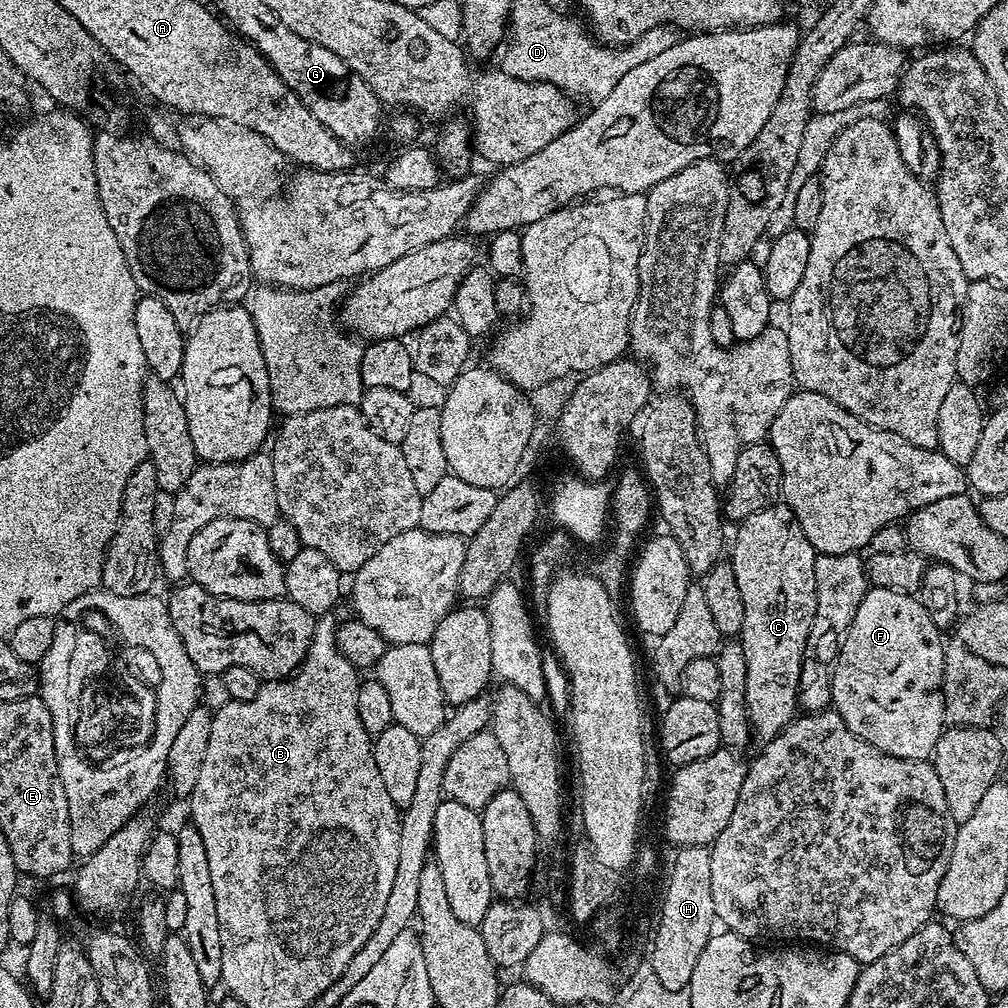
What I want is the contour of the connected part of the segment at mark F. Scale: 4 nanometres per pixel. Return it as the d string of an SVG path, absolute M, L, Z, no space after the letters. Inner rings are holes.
M869 587L867 594L858 606L858 614L854 614L854 622L846 630L840 642L840 653L836 659L836 667L832 670L832 703L831 707L846 722L846 726L858 738L862 738L870 746L890 754L894 758L907 760L928 760L936 748L938 738L944 732L946 721L944 718L944 645L941 629L934 626L930 614L919 602L915 595L907 592L895 592L885 588Z

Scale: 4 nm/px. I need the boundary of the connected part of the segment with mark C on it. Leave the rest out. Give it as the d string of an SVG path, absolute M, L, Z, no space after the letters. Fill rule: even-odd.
M777 502L766 506L762 510L758 510L758 514L750 514L750 518L739 521L736 532L736 541L730 544L730 563L734 574L738 578L738 590L742 593L742 606L746 606L746 618L742 622L742 630L738 637L738 642L742 646L742 650L746 654L746 698L748 699L748 713L754 729L755 735L761 741L772 740L788 724L791 724L798 715L798 701L800 698L800 675L802 674L802 658L806 650L806 638L810 626L814 622L814 614L816 613L816 583L814 582L814 562L817 553L814 546L810 546L810 542L806 538L806 534L802 534L802 526L798 526L798 518L794 518L794 510L790 510L787 504Z

